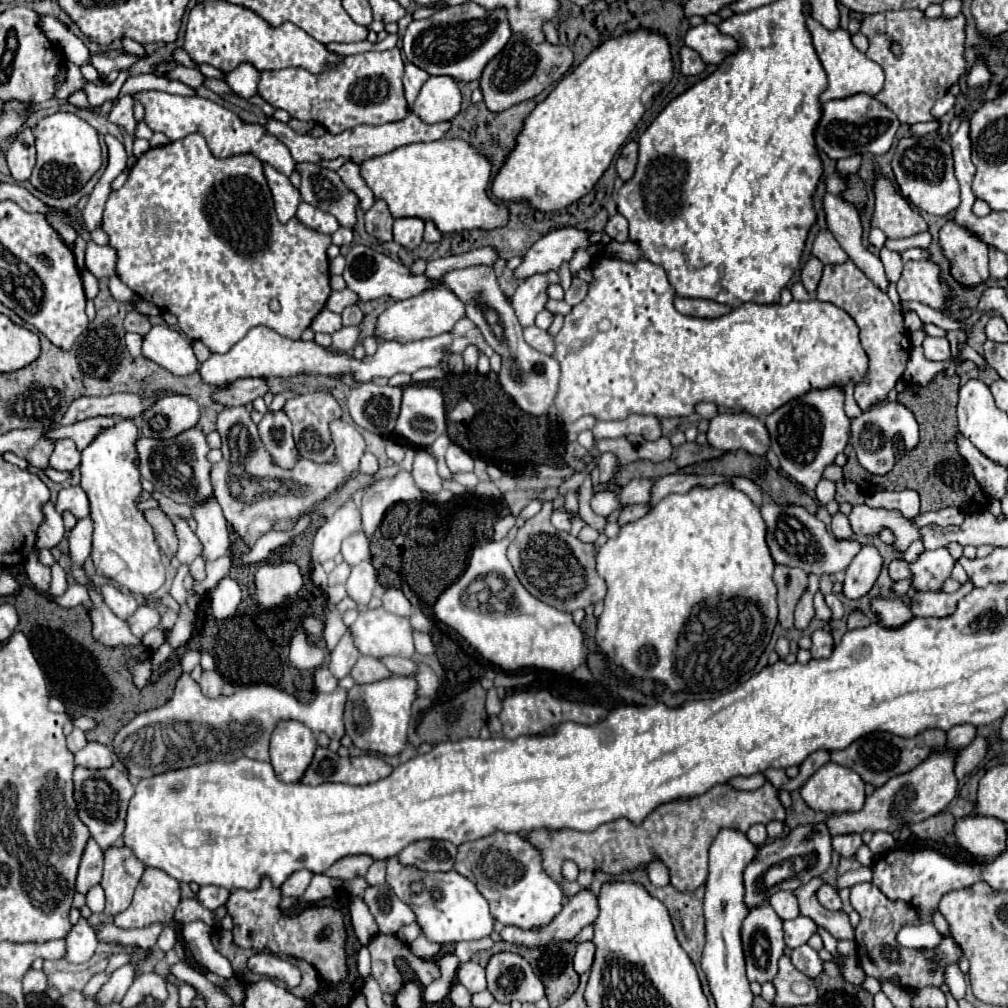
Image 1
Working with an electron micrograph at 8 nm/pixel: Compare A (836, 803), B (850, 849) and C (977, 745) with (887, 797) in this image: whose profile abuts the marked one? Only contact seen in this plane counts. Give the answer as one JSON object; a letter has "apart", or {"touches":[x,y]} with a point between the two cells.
{"A":{"touches":[849,812]},"B":{"touches":[847,833]},"C":{"touches":[954,754]}}

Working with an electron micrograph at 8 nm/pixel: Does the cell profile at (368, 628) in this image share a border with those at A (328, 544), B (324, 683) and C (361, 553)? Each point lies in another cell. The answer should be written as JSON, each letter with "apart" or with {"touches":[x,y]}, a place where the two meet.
{"A":"apart","B":"apart","C":"apart"}

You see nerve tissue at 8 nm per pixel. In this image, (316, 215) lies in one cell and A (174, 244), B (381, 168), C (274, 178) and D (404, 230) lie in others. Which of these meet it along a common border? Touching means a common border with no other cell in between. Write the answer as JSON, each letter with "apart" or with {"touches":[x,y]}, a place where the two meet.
{"A":{"touches":[311,228]},"B":"apart","C":{"touches":[297,209]},"D":"apart"}

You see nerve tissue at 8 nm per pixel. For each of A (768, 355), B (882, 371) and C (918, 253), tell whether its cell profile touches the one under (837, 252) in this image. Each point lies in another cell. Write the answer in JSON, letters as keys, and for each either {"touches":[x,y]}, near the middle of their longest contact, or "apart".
{"A":"apart","B":{"touches":[837,263]},"C":"apart"}

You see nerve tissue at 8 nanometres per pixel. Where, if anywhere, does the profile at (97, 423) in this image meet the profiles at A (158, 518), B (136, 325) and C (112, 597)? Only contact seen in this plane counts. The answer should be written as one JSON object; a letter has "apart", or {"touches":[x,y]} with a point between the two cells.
{"A":"apart","B":"apart","C":"apart"}

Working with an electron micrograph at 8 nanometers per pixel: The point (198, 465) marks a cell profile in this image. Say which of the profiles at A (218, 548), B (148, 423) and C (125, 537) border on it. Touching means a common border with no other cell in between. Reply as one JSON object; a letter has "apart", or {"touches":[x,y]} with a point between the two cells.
{"A":{"touches":[202,501]},"B":{"touches":[167,439]},"C":{"touches":[136,456]}}

